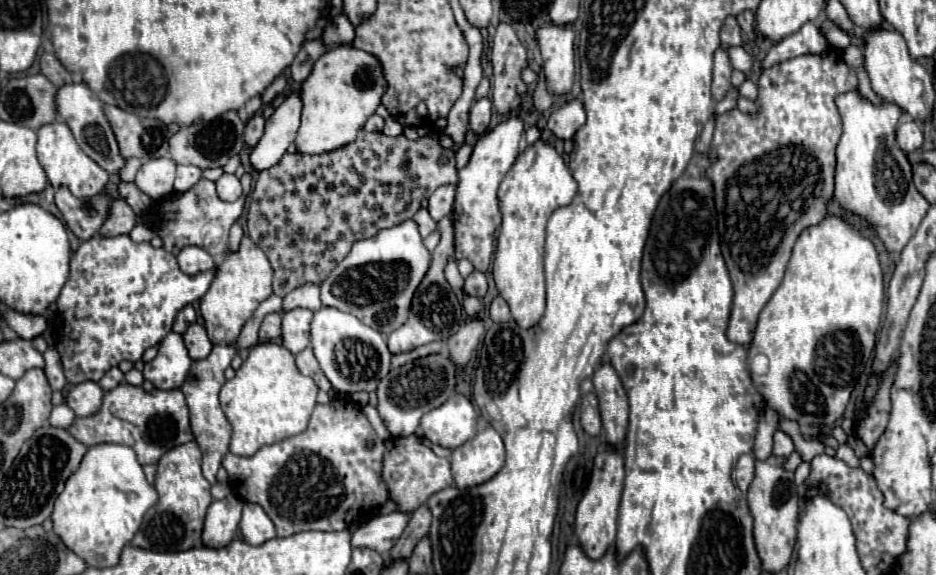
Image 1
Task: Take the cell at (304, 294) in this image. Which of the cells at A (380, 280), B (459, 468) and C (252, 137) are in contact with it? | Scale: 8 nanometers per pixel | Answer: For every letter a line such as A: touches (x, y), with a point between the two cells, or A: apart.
A: touches (319, 295)
B: apart
C: apart

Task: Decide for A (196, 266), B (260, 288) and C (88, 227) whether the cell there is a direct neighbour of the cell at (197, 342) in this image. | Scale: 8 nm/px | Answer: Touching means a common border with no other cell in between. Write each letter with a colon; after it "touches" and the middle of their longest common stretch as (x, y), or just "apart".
A: apart
B: touches (208, 335)
C: apart

